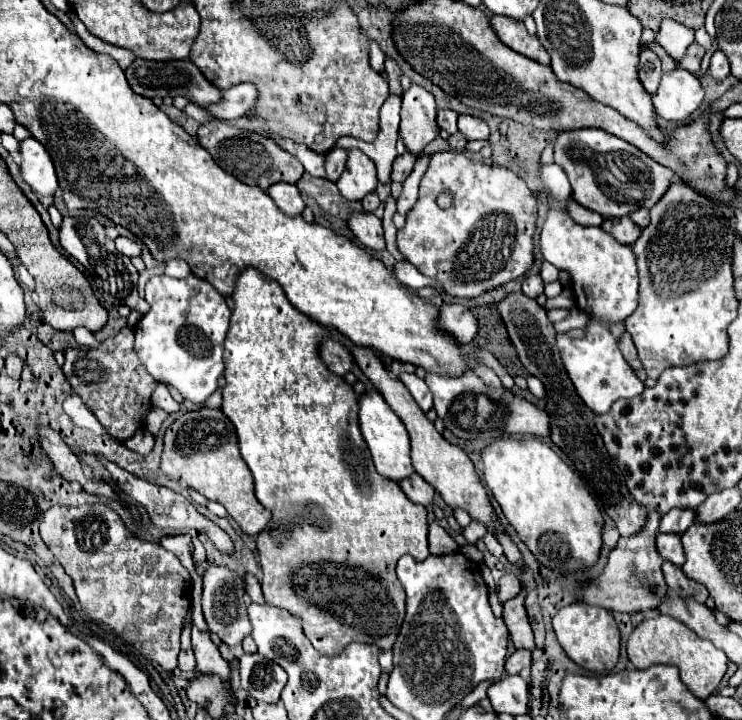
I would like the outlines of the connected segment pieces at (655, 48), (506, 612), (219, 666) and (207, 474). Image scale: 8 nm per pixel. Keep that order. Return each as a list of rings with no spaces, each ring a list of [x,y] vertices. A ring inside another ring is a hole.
[[[653,42],[646,45],[660,58],[664,72],[673,71],[677,67],[676,62],[665,52],[665,50],[659,44]]]
[[[521,591],[517,597],[509,599],[503,603],[503,619],[507,623],[509,635],[515,643],[517,649],[527,649],[527,651],[535,651],[535,643],[533,643],[533,631],[527,619],[527,611],[525,611],[525,591]]]
[[[191,625],[191,641],[195,649],[195,659],[197,659],[197,669],[201,673],[217,673],[221,679],[231,677],[229,663],[221,657],[219,647],[211,641],[209,631],[201,631],[195,625]]]
[[[203,407],[181,415],[165,433],[161,469],[183,487],[193,487],[203,497],[221,503],[247,535],[259,535],[271,521],[271,511],[255,497],[253,475],[239,455],[237,435],[221,409]]]

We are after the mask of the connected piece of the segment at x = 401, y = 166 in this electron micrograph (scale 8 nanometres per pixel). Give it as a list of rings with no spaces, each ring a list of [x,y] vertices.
[[[407,153],[399,155],[399,157],[393,161],[391,181],[399,181],[399,183],[403,183],[403,181],[409,177],[409,173],[413,171],[413,165],[415,165],[415,159],[413,159],[413,157],[409,157]]]

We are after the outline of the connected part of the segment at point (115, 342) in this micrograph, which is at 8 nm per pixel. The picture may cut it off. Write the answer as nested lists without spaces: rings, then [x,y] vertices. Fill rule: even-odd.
[[[123,327],[119,335],[105,339],[97,349],[67,349],[63,373],[69,379],[73,391],[93,411],[107,433],[119,441],[127,441],[145,425],[145,417],[151,411],[153,377],[145,371],[133,349],[135,333],[131,327]]]

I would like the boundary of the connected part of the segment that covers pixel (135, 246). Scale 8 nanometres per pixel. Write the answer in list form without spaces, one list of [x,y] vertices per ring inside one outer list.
[[[117,237],[115,243],[117,243],[117,251],[123,253],[123,255],[127,255],[127,257],[137,257],[137,255],[141,255],[139,243],[135,243],[135,241],[127,239],[127,237]]]

